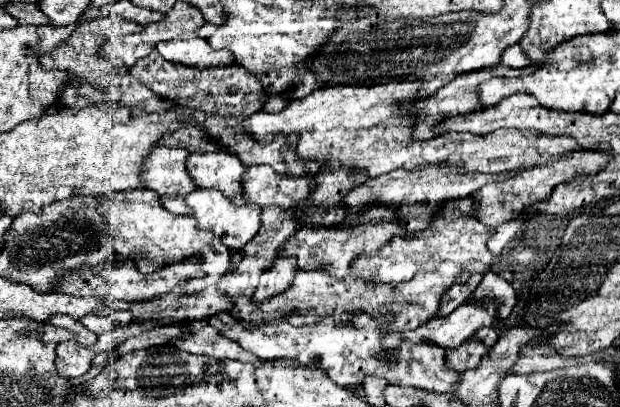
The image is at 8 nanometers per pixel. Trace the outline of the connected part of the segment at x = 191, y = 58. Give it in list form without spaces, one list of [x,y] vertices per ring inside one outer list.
[[[201,37],[189,39],[173,39],[173,41],[159,41],[155,49],[171,63],[195,67],[195,69],[209,69],[209,67],[225,67],[233,63],[233,53],[227,49],[213,51],[213,47]]]

